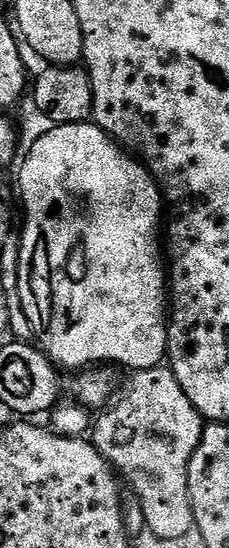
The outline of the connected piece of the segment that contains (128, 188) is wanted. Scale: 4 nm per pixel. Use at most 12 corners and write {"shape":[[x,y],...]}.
{"shape":[[96,123],[21,165],[22,309],[58,370],[169,352],[163,198]]}

